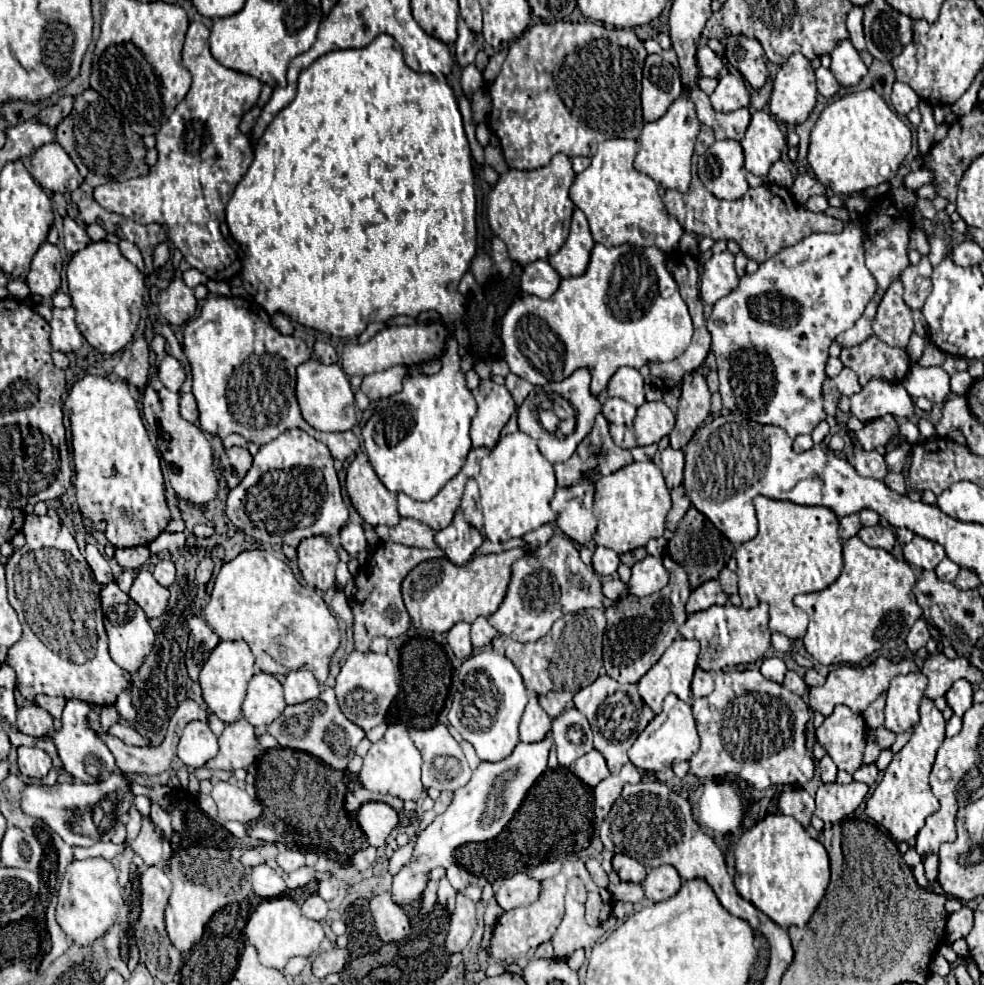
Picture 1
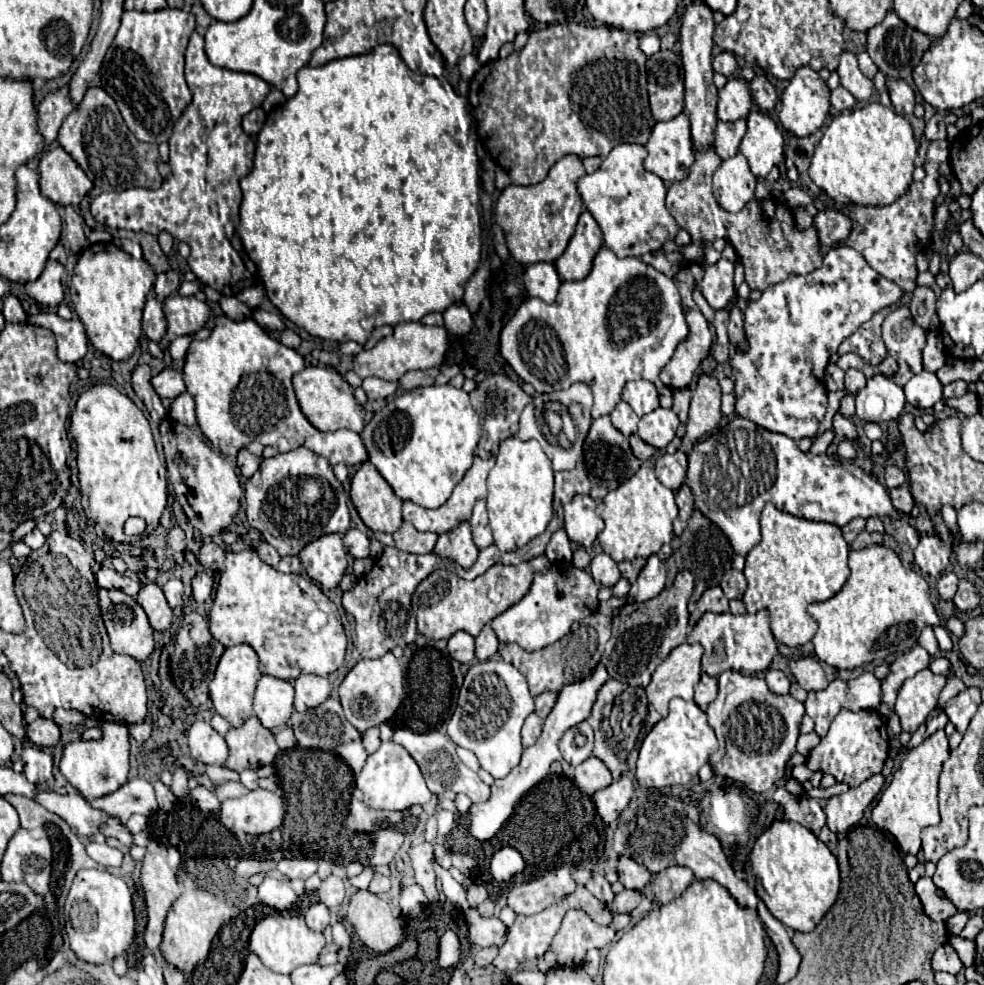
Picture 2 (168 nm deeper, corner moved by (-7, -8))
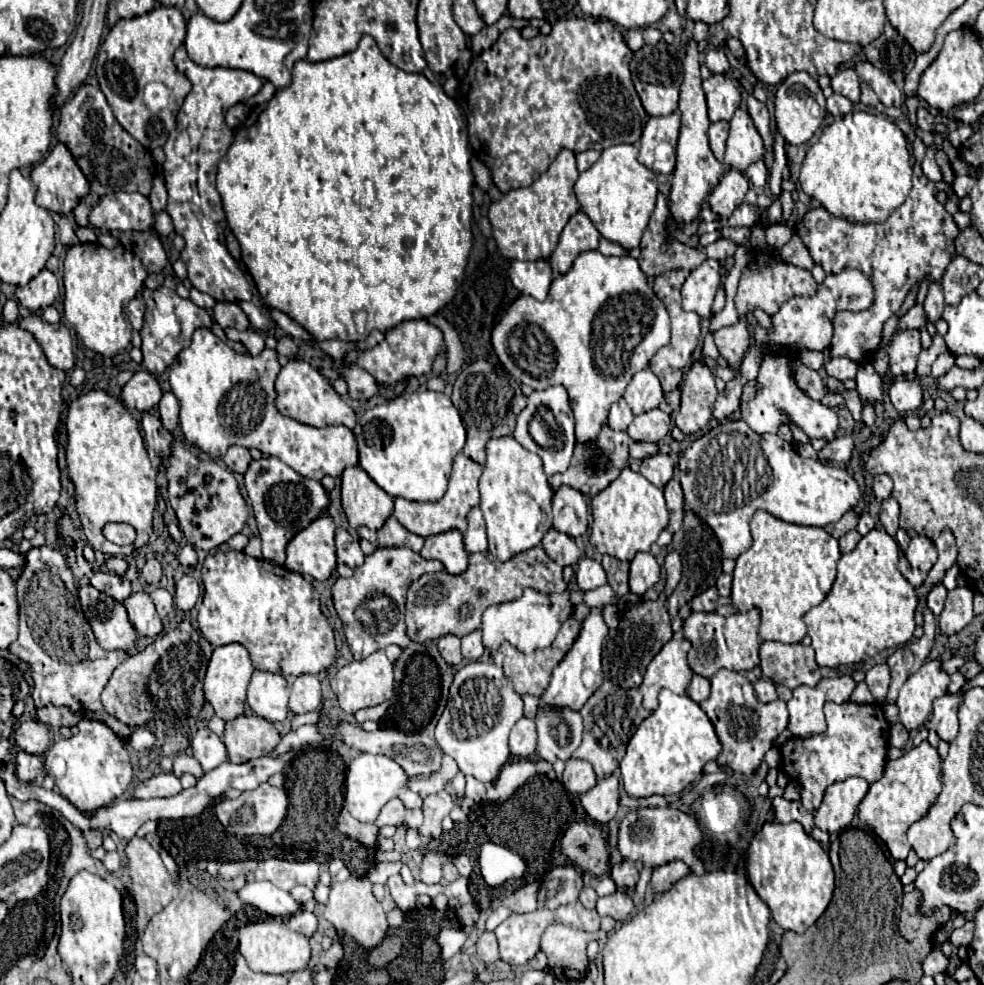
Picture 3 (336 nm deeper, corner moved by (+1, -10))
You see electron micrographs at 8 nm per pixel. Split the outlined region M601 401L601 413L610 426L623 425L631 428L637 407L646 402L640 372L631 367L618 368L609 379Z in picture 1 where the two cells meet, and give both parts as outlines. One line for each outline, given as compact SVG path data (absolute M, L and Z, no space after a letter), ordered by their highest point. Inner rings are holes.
M631 367L618 368L609 379L605 396L621 398L635 407L644 404L644 381L640 372Z
M603 396L601 401L601 413L610 426L623 425L623 427L632 427L637 407L617 397Z

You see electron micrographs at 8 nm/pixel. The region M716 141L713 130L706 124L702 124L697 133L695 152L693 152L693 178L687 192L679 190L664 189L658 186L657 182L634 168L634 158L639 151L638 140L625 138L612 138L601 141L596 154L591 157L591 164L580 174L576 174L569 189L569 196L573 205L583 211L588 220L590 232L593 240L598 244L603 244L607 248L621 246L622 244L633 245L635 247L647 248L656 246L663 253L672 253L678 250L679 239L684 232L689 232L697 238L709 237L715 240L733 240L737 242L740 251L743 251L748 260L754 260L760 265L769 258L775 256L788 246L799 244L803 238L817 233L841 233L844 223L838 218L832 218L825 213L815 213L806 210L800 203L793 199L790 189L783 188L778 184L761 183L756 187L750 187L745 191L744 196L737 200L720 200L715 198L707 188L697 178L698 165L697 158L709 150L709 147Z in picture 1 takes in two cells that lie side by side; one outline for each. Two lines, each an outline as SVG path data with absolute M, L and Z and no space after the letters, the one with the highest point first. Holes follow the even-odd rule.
M702 124L697 133L695 152L693 152L693 178L687 192L664 189L661 192L665 209L670 216L681 223L684 232L689 232L697 238L709 237L715 240L733 240L737 242L740 251L743 251L748 260L754 260L760 265L769 258L775 256L788 246L799 244L803 238L817 233L841 233L844 223L838 218L832 218L825 213L815 213L806 210L800 203L793 199L790 189L778 184L761 183L756 187L750 187L744 196L737 200L720 200L715 198L697 178L697 158L709 150L716 141L713 130L706 124Z
M612 138L601 141L589 167L575 175L569 196L573 205L585 214L596 243L607 248L622 244L640 248L656 246L663 253L672 253L678 250L684 228L667 213L657 182L634 168L638 151L638 140Z

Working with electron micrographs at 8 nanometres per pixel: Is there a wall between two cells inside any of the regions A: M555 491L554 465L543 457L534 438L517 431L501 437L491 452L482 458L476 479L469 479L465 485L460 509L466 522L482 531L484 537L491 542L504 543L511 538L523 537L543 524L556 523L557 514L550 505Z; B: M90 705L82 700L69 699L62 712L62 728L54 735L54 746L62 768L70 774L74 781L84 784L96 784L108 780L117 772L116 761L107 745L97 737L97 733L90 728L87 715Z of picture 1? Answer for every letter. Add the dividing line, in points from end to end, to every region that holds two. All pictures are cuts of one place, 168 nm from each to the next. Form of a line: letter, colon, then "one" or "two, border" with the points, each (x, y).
A: two, border (476, 479), (483, 519), (482, 531)
B: one

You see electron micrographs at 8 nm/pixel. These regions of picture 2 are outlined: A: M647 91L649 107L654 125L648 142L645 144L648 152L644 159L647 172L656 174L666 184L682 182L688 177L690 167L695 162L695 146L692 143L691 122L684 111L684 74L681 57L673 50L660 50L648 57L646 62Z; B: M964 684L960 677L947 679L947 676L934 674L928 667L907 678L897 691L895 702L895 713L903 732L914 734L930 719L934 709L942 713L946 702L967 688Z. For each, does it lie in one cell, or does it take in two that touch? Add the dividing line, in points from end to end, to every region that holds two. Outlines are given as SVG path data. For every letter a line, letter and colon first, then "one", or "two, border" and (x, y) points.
A: two, border (683, 111), (666, 121), (654, 122)
B: two, border (947, 679), (937, 698), (935, 708)

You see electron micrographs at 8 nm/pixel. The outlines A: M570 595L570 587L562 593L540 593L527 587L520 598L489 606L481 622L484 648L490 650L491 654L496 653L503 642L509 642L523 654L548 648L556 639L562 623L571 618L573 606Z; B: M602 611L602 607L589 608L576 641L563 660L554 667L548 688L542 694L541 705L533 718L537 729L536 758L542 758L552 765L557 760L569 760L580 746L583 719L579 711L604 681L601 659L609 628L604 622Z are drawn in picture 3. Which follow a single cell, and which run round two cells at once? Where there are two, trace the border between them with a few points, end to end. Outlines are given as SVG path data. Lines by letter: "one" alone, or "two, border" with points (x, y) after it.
A: one
B: two, border (541, 705), (571, 707), (578, 711)

